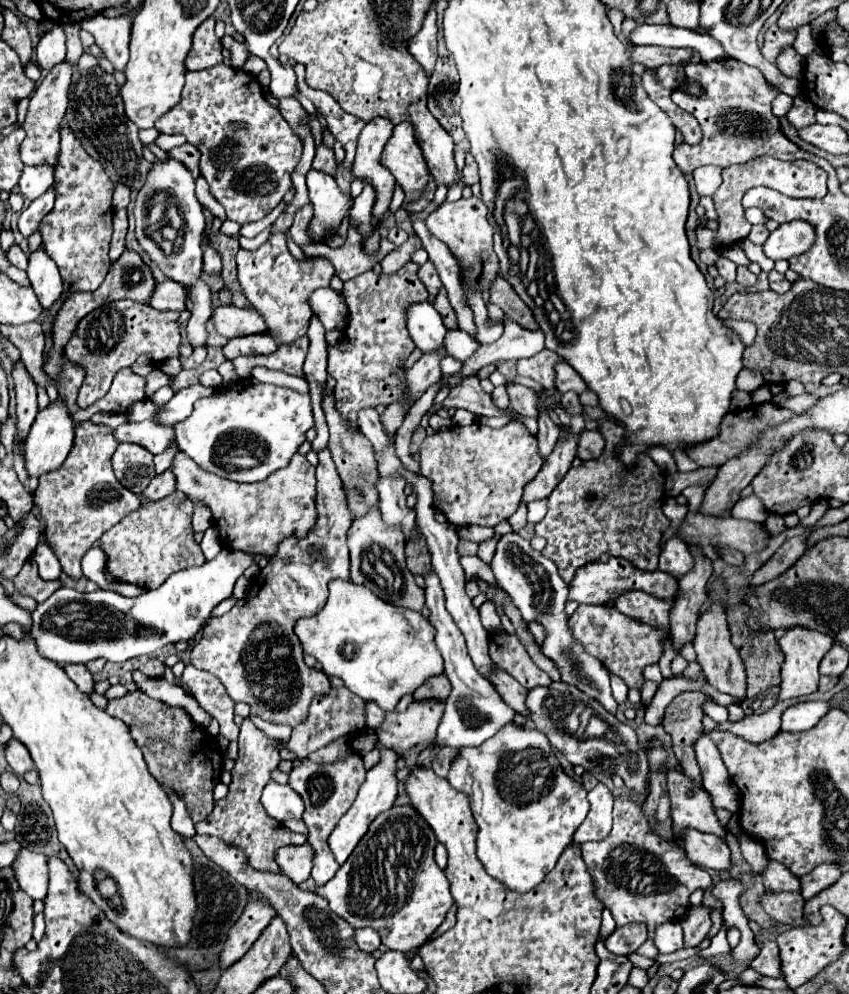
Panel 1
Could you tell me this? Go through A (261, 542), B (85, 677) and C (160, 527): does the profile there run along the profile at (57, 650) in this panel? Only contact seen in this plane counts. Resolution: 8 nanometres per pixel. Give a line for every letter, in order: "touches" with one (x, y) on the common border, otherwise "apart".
A: touches (243, 550)
B: touches (74, 663)
C: touches (173, 573)

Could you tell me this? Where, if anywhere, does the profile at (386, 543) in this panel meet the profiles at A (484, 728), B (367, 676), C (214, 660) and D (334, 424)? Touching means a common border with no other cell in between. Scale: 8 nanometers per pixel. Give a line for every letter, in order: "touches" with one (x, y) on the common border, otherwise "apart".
A: touches (424, 597)
B: touches (381, 598)
C: touches (348, 548)
D: touches (365, 514)

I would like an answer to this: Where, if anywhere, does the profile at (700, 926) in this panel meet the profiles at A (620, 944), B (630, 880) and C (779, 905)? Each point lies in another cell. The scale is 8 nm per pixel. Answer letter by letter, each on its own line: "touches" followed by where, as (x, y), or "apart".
A: apart
B: touches (685, 913)
C: apart

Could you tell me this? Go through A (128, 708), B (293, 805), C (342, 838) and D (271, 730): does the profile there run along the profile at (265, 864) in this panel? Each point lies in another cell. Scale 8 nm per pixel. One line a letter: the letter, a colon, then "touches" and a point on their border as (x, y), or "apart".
A: touches (208, 815)
B: touches (263, 805)
C: apart
D: touches (260, 730)

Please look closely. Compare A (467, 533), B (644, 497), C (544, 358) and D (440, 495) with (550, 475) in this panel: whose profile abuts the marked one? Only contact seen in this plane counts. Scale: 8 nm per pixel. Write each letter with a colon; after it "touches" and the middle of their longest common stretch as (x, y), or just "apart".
A: apart
B: touches (559, 482)
C: apart
D: touches (530, 481)

